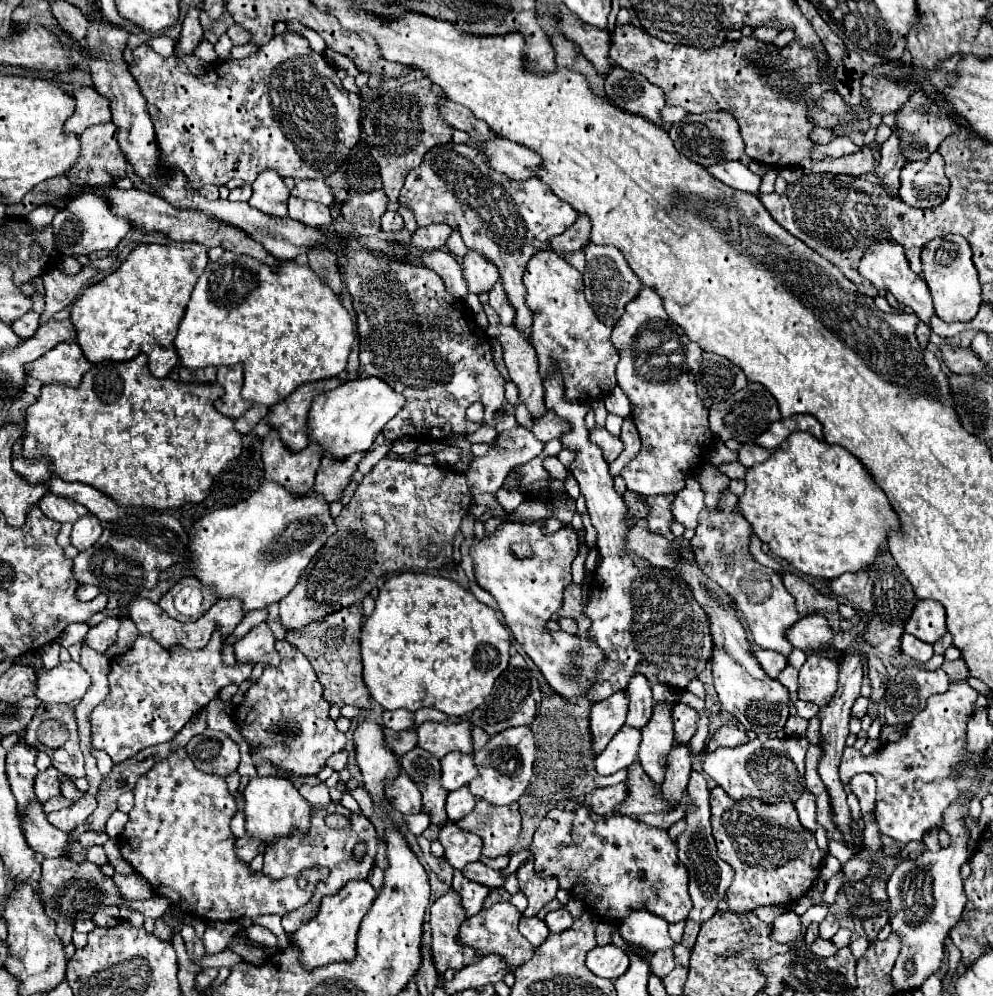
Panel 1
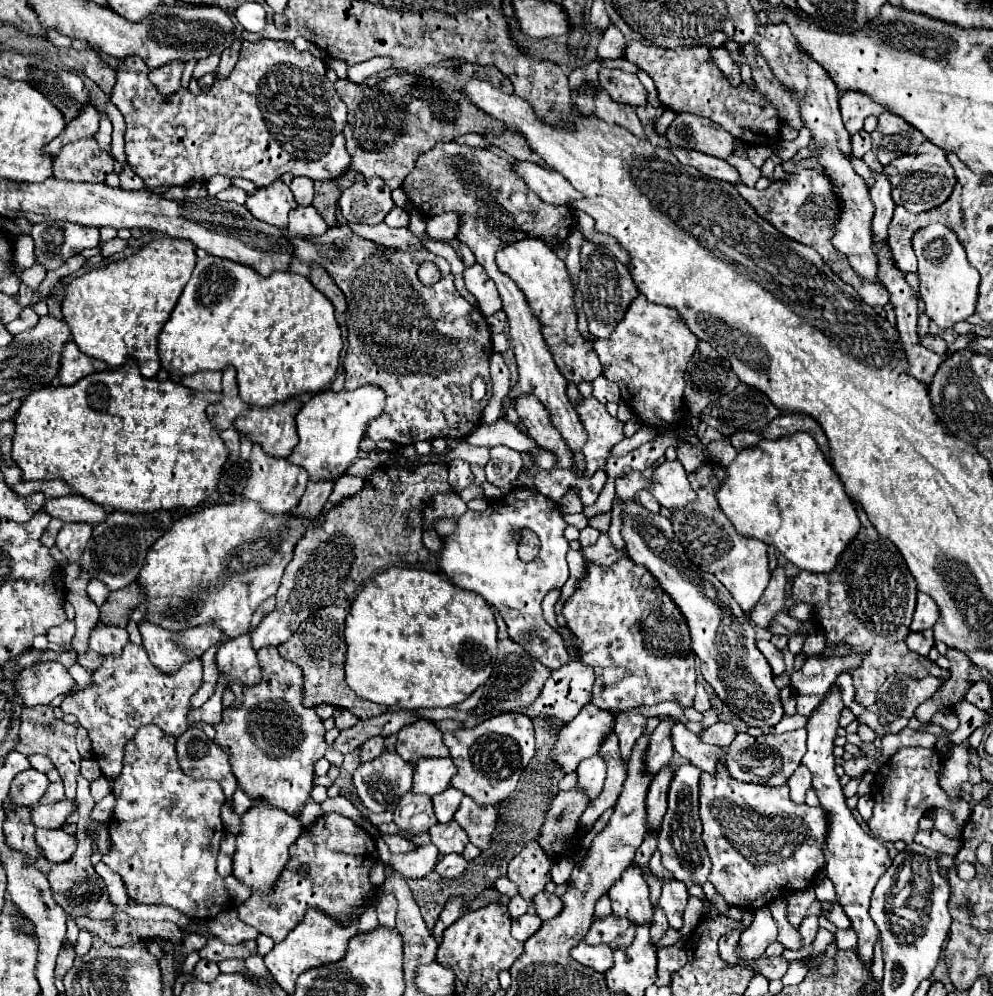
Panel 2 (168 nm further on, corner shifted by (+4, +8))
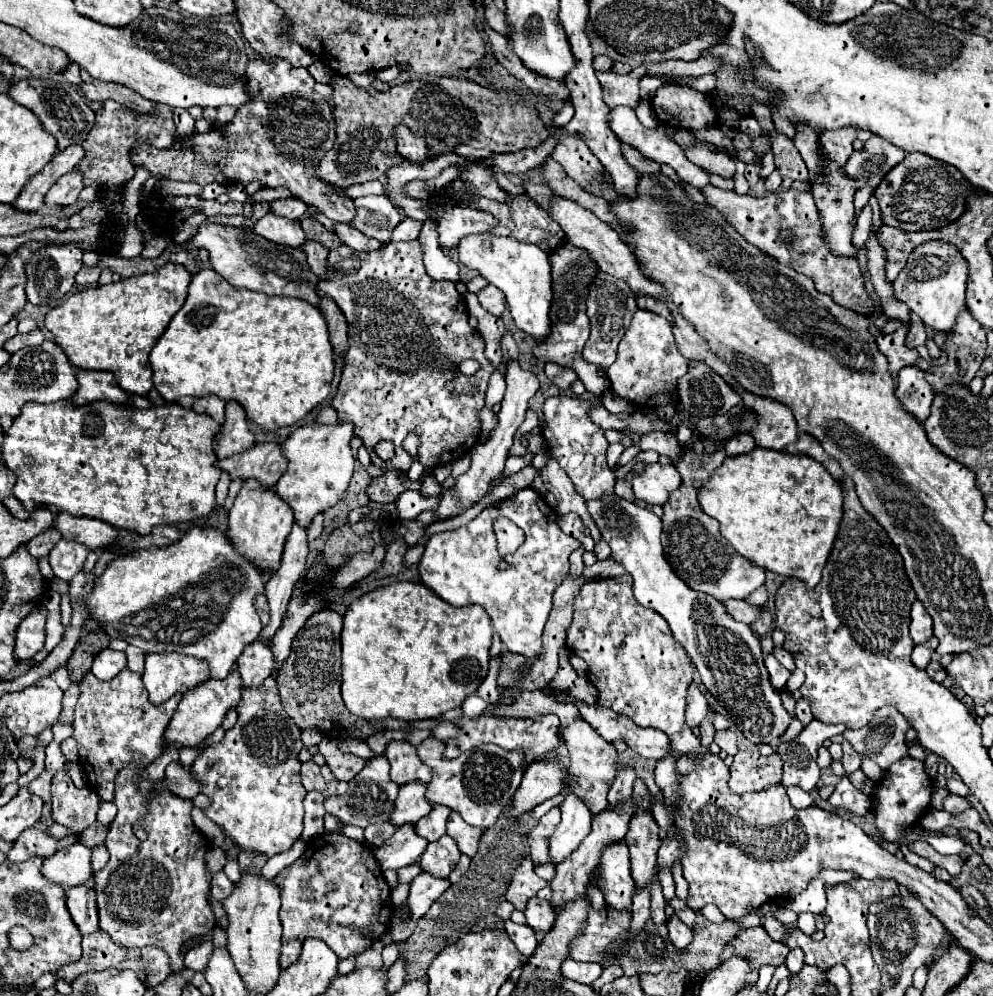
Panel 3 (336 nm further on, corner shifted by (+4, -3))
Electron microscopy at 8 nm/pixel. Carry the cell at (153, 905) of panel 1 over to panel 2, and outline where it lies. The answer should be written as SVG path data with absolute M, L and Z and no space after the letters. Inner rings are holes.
M79 773L77 775L77 811L79 811L79 823L77 823L77 839L79 839L79 845L77 845L77 853L73 855L73 859L65 861L65 863L59 863L59 865L51 865L51 871L47 873L47 879L49 879L49 885L51 885L51 891L53 891L53 899L55 903L59 903L67 915L71 917L91 917L91 919L109 919L109 915L117 913L115 907L109 903L109 895L107 895L107 889L105 889L105 883L103 879L95 873L93 865L91 865L91 839L89 835L85 835L85 827L89 823L93 823L93 819L89 817L95 801L89 793L89 781Z

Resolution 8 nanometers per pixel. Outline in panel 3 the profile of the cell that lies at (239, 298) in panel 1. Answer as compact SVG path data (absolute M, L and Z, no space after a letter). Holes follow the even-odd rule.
M203 268L193 276L183 308L173 316L165 334L153 346L149 364L153 366L155 388L167 402L177 402L181 396L215 394L223 400L237 400L245 408L247 418L263 430L277 430L299 422L329 396L335 354L329 342L327 322L317 306L301 298L233 288L215 270Z

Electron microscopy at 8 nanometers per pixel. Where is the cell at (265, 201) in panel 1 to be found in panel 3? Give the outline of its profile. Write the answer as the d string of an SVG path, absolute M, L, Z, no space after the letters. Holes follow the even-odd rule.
M267 212L263 218L259 218L253 226L253 230L277 244L285 244L285 246L293 246L299 248L305 242L305 232L299 224L299 220L289 220L289 218L281 218L273 212Z

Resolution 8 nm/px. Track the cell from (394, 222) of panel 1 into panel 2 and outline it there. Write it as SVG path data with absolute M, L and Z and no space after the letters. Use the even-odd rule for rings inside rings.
M395 207L395 209L391 209L389 215L385 217L385 223L387 223L389 227L407 227L407 225L409 225L409 213L407 213L405 209Z

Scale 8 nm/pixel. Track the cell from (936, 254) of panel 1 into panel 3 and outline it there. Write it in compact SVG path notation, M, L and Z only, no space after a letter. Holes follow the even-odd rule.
M931 240L923 242L909 254L907 266L893 282L893 288L897 298L905 302L923 320L927 328L935 332L949 332L955 328L957 316L967 308L967 280L969 266L961 252L947 242Z

